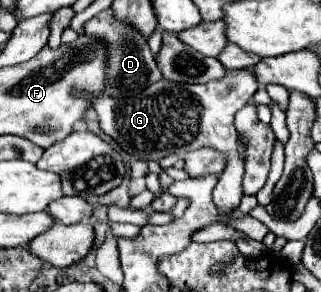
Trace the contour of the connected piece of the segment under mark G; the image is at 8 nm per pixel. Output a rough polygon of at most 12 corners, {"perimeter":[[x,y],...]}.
{"perimeter":[[252,70],[208,84],[158,80],[116,100],[84,96],[104,134],[138,160],[214,148],[220,210],[242,198],[234,116]]}

